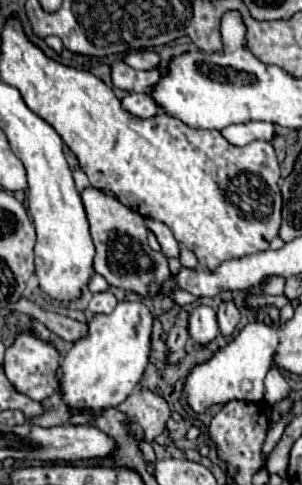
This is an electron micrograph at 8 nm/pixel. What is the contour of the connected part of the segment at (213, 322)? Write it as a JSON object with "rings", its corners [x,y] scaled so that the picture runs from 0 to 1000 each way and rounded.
{"rings":[[[649,627],[629,647],[623,685],[649,709],[682,709],[682,705],[709,701],[709,693],[728,685],[722,660],[715,660],[715,639],[682,627]]]}

